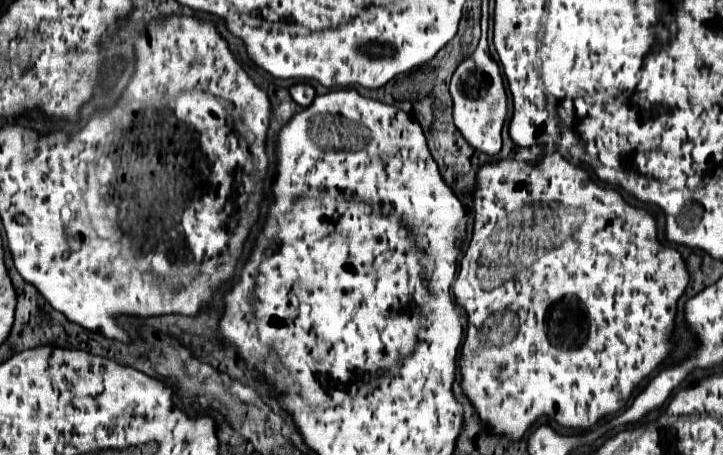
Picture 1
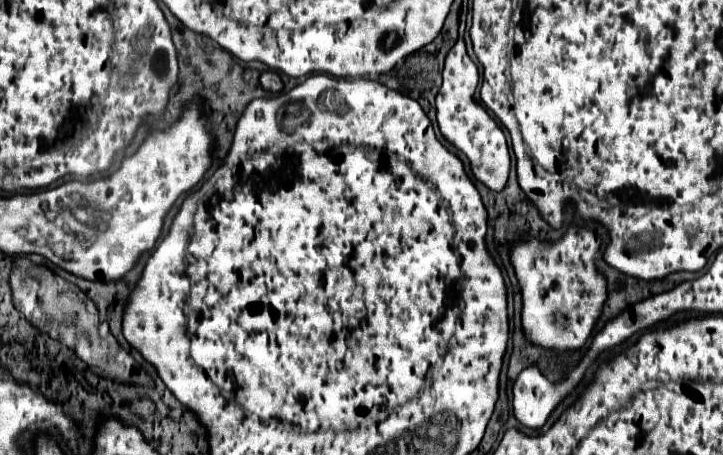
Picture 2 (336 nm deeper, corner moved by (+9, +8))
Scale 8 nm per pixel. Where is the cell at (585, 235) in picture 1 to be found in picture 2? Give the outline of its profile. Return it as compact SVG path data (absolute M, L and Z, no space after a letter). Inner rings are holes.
M571 226L567 234L557 244L543 244L535 238L527 242L515 242L511 248L511 262L515 266L515 274L519 278L523 290L523 330L531 344L535 346L551 346L557 352L563 350L577 350L581 348L601 314L601 308L607 300L605 292L605 278L597 272L595 254L599 252L603 240L589 228Z

